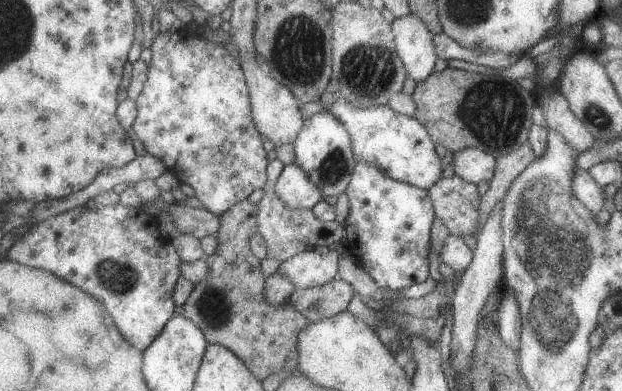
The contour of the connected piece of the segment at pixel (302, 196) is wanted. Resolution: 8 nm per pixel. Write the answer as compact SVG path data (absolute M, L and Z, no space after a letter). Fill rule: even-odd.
M294 163L284 165L272 189L291 209L311 209L321 199L321 192Z

